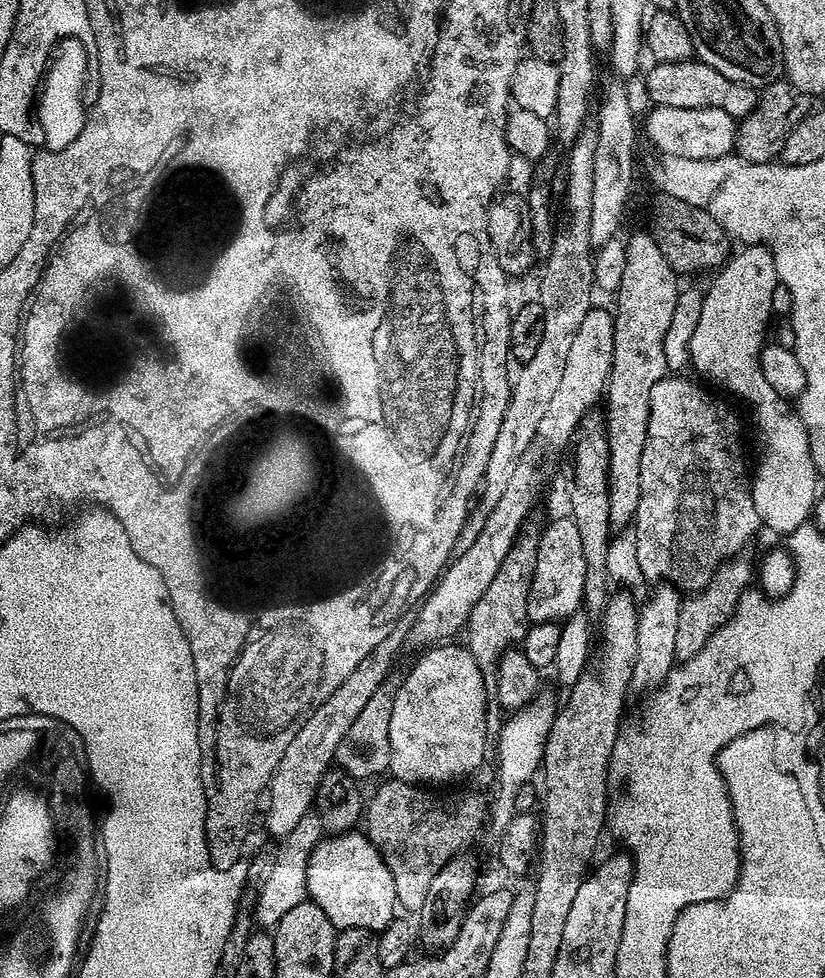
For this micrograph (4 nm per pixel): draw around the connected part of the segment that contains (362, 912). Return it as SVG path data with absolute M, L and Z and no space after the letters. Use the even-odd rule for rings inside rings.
M363 831L328 834L324 838L328 844L336 844L336 848L320 848L320 856L324 856L324 864L328 864L328 868L320 868L320 876L316 876L316 864L306 866L303 903L307 907L321 912L333 929L337 929L344 920L376 920L388 904L398 904L398 889L388 888L388 884L396 884L392 867L384 852L370 842ZM372 884L384 884L384 888L372 888ZM380 892L388 892L388 904L372 904L372 896L380 896Z

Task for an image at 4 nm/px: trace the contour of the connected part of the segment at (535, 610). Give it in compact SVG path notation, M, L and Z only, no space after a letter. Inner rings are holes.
M548 528L535 541L536 558L530 564L532 585L528 588L528 616L532 622L560 622L572 616L581 607L584 599L583 559L572 553L574 540L560 528Z

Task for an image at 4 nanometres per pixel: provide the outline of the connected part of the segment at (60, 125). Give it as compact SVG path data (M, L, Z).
M68 37L61 40L45 73L36 107L37 120L43 128L44 146L47 151L67 151L83 135L87 116L86 100L82 98L88 76L87 43L80 39Z

